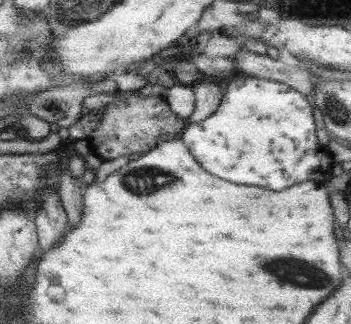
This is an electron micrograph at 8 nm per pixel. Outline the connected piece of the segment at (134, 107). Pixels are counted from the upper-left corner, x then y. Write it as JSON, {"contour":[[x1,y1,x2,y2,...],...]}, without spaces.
{"contour":[[120,91,120,94,124,99,105,107,104,117,98,125,98,129,89,137,92,152,101,159,108,161,125,155,128,157,134,153,150,152,158,145,158,138,163,133,173,136,184,130,187,122,170,111,164,97,148,96,148,98,143,98,138,95,138,91]]}

